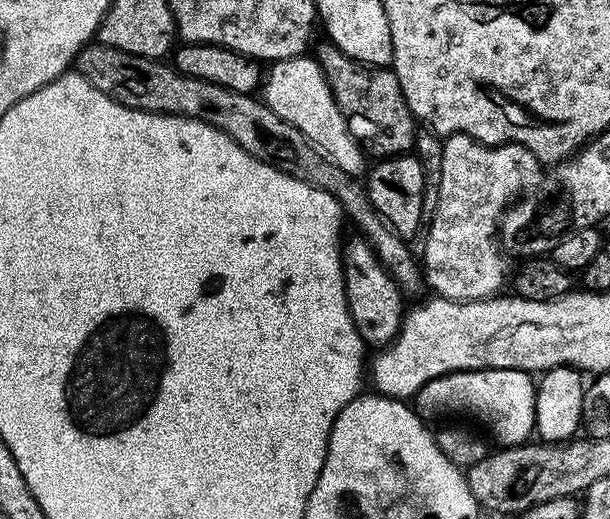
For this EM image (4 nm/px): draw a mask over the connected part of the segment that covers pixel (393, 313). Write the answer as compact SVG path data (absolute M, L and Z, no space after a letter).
M356 238L352 245L347 245L344 257L344 289L346 290L346 298L348 299L348 309L352 315L352 320L356 324L356 329L359 330L360 336L364 339L365 345L380 344L376 346L388 346L395 340L400 332L402 323L402 311L400 312L400 299L402 293L396 287L396 283L392 281L383 266L380 265L378 257L372 253L372 247L368 245L368 241L363 238Z

